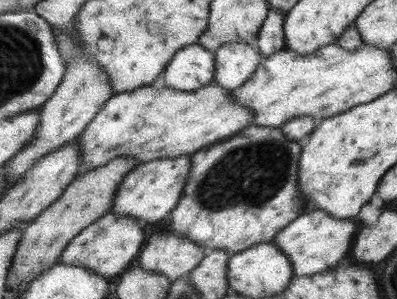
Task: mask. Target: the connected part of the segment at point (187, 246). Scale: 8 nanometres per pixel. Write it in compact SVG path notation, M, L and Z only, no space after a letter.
M165 229L145 241L140 251L140 266L163 274L172 283L196 268L207 251L189 238Z

